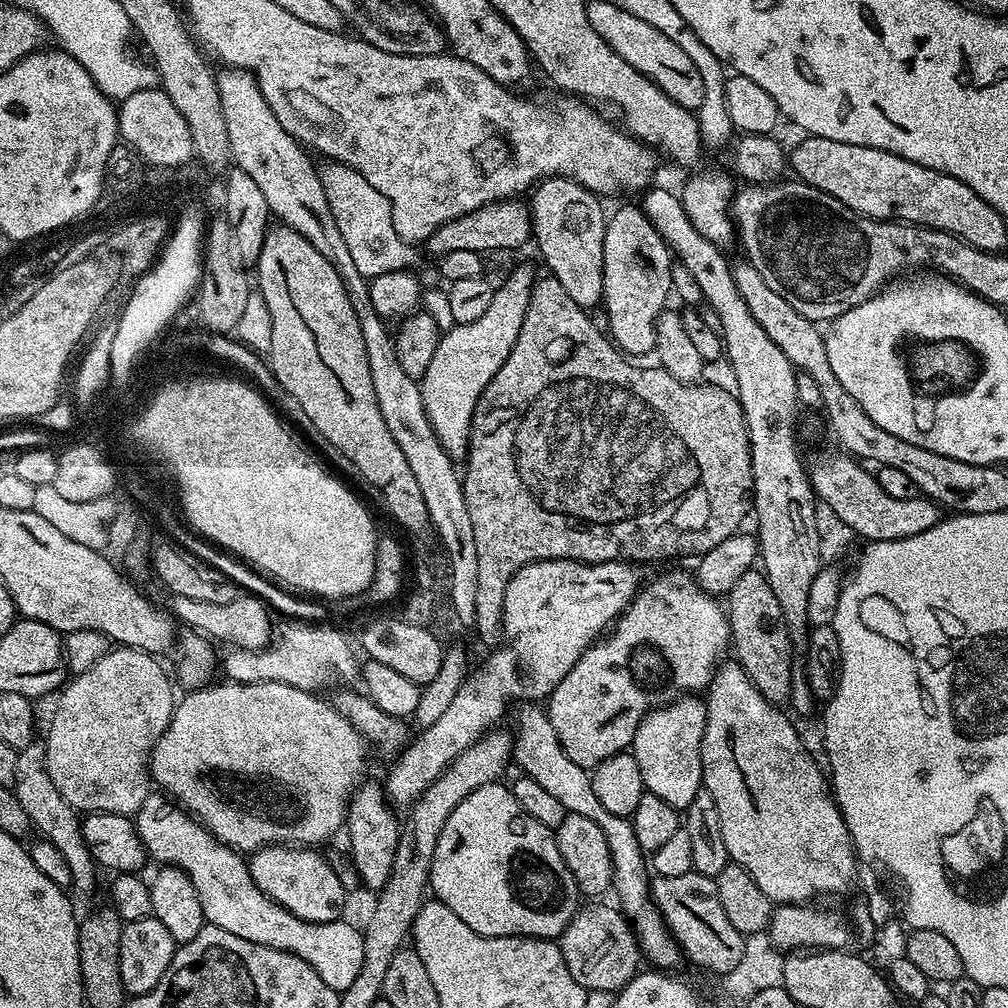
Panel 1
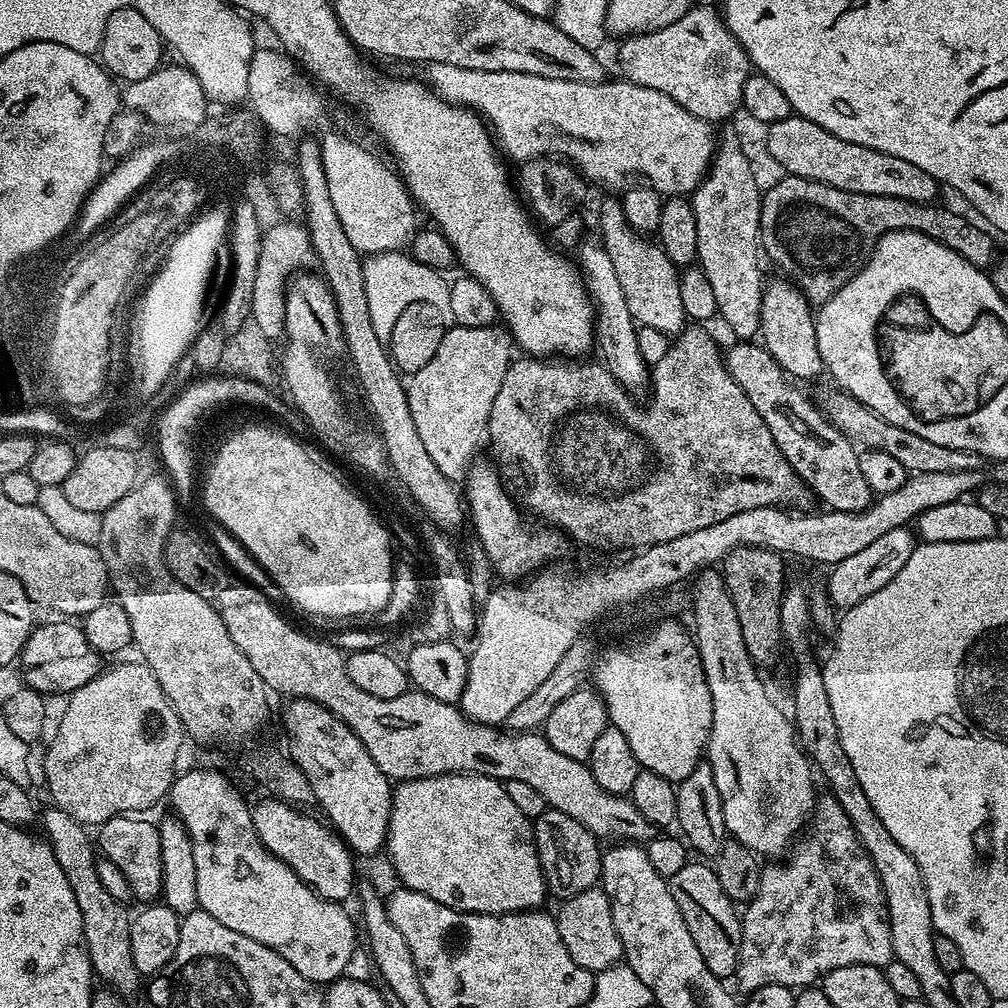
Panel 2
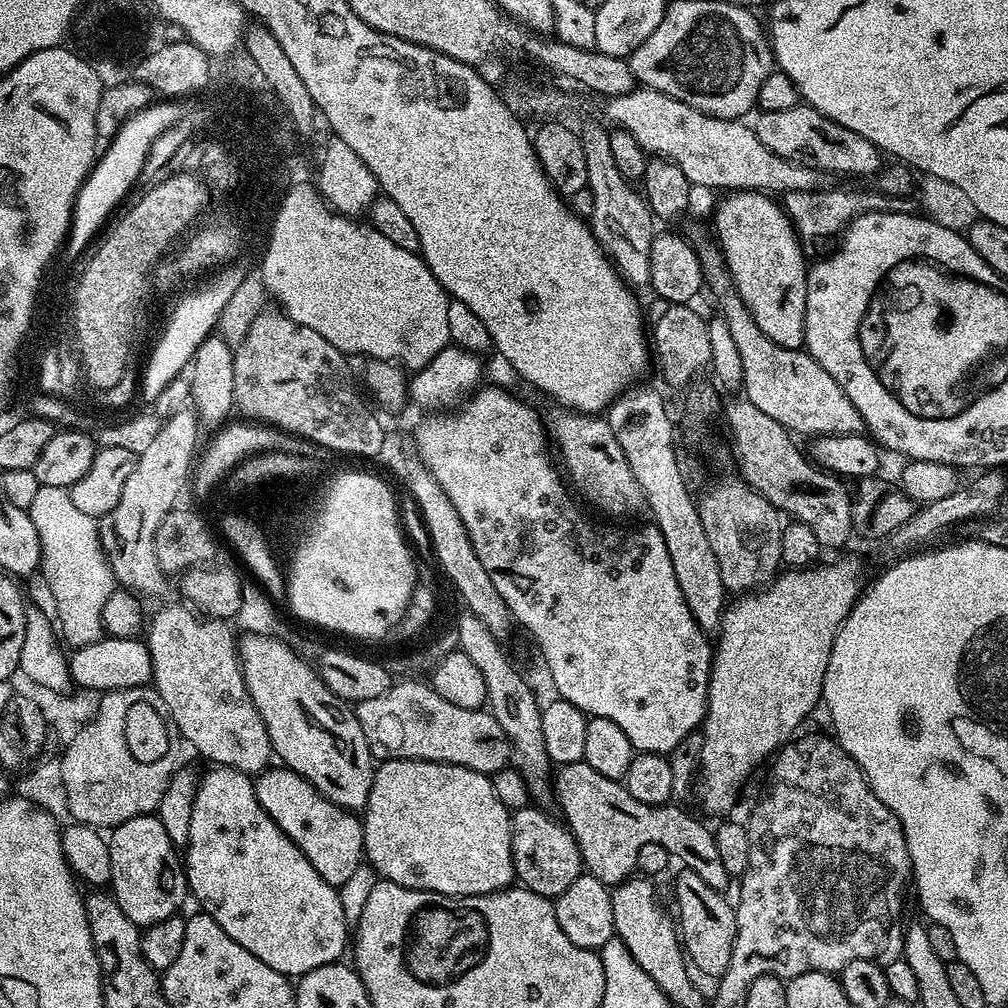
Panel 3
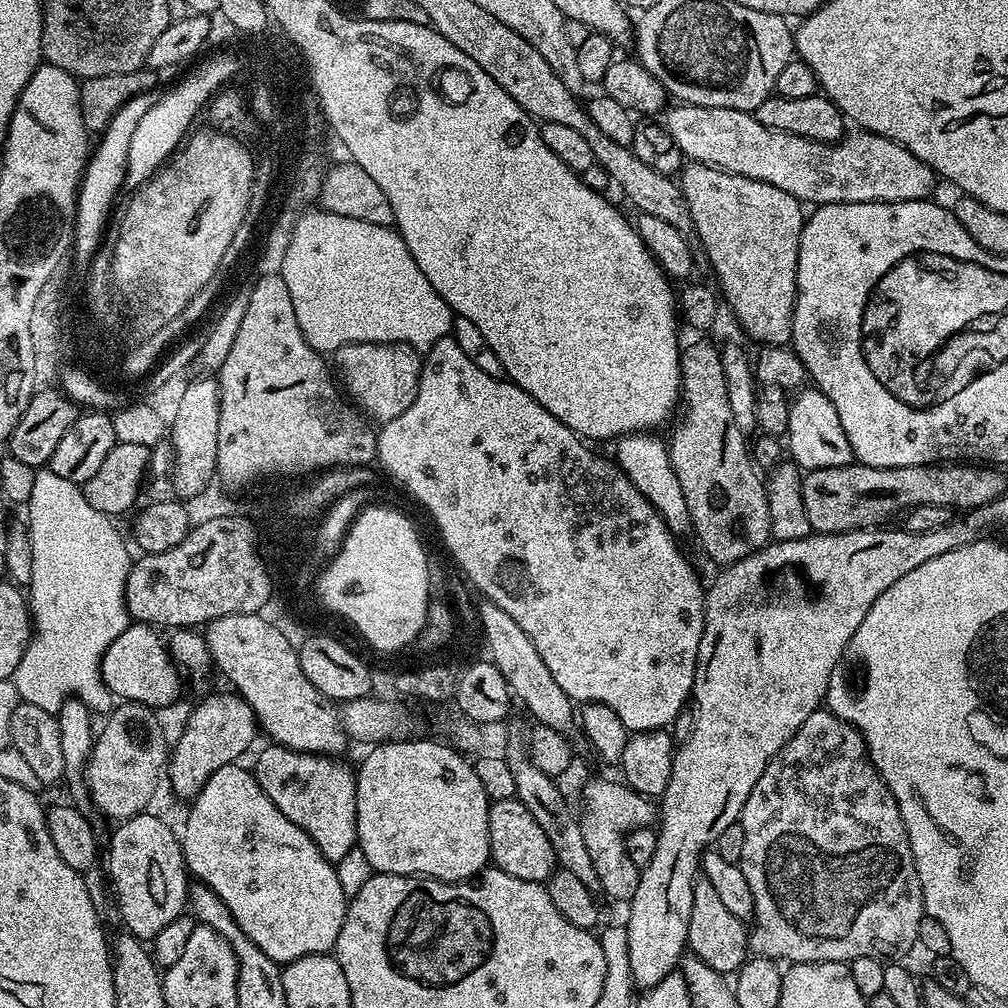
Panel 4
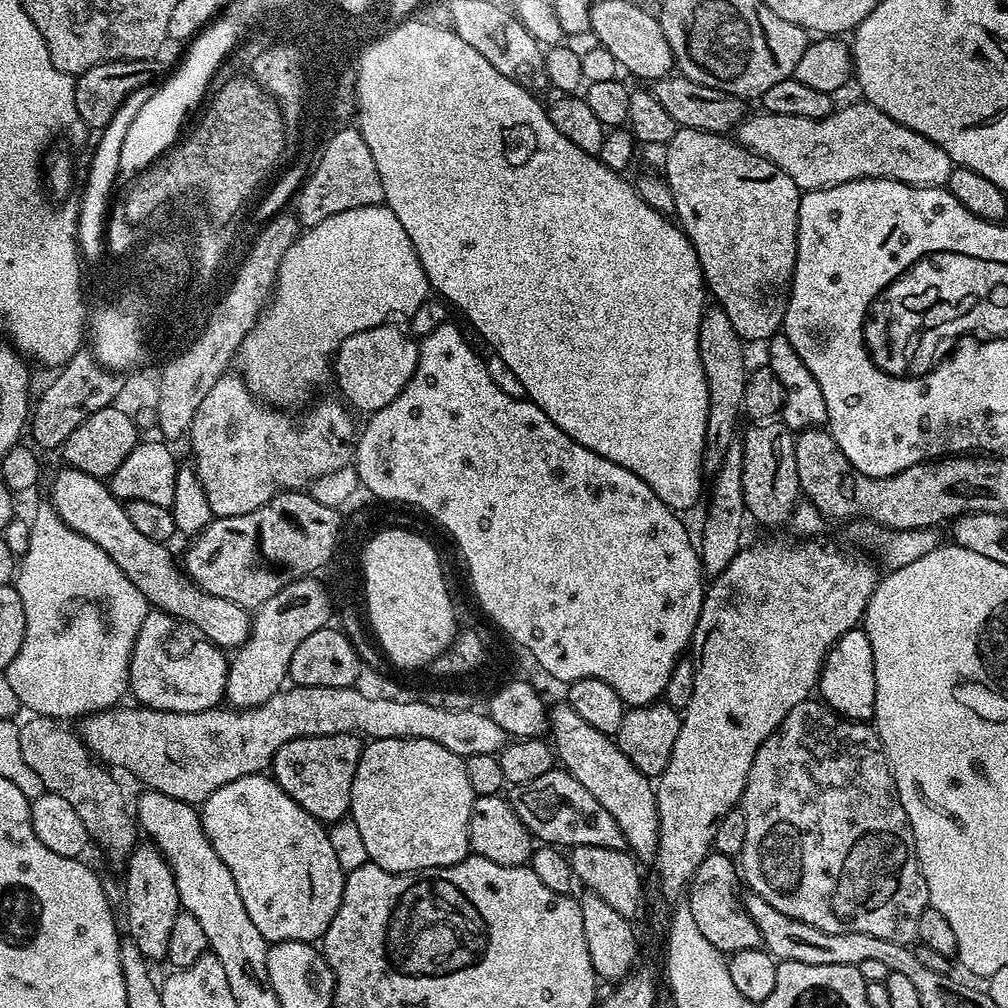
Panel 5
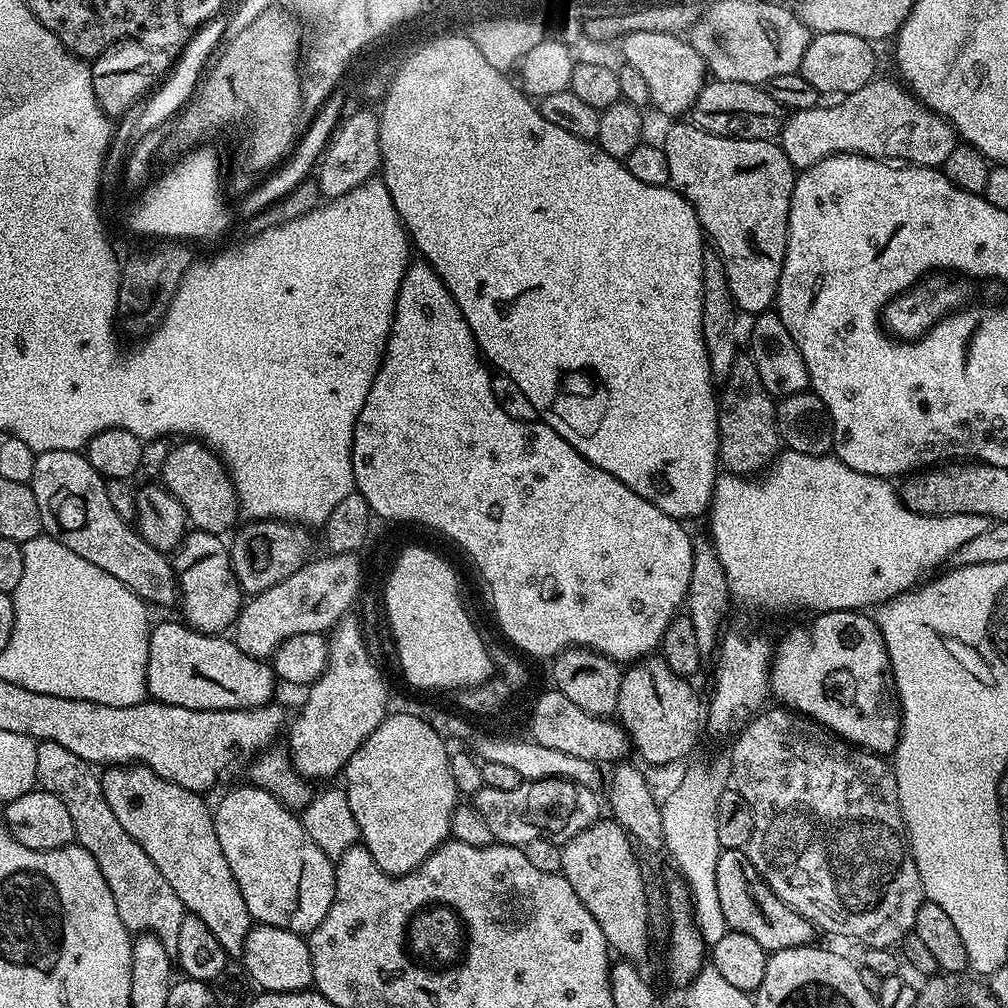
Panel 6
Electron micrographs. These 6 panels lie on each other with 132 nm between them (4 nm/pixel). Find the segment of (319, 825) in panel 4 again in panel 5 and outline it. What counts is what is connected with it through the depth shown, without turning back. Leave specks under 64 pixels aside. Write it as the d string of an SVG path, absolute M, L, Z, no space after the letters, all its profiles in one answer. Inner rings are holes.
M350 732L291 740L278 750L278 754L274 754L270 775L314 819L321 822L341 821L349 815L352 806L352 783L364 745L361 737Z

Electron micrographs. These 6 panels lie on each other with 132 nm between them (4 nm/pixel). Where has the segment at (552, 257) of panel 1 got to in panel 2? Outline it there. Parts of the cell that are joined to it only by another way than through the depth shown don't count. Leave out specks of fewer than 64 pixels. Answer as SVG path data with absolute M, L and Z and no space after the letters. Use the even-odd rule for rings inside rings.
M599 242L581 243L578 248L580 260L578 267L588 294L594 305L594 344L600 348L599 359L606 371L620 383L620 386L632 394L638 393L640 387L650 380L650 364L644 361L644 352L640 349L640 340L636 337L638 325L632 319L630 306L626 306L626 294L622 294L622 285L618 282L618 274L614 274L614 262L610 262L610 254L606 254L604 245Z

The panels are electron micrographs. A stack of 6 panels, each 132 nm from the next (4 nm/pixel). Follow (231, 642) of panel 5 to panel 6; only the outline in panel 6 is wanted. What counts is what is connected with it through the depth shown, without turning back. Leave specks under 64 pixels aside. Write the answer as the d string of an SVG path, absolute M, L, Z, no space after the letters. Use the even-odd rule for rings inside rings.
M49 448L41 451L34 462L34 474L30 485L34 498L38 502L40 527L47 535L62 542L66 550L74 550L78 558L86 558L86 562L94 562L98 570L106 570L106 574L114 574L118 582L122 582L134 594L138 594L149 605L172 604L178 600L178 577L173 561L165 553L150 546L136 531L129 521L122 519L118 510L110 506L108 485L103 476L99 476L90 466L87 455L83 451L71 448Z

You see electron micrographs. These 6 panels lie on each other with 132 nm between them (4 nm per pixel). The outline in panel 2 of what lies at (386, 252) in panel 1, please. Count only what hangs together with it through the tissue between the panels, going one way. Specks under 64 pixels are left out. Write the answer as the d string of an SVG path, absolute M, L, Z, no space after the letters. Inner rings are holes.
M257 47L252 51L247 79L247 101L249 105L252 104L251 111L264 128L266 126L282 138L298 140L304 135L313 135L319 128L324 114L322 98L316 90L311 94L304 94L302 84L305 77L299 72L295 61L283 51L273 48ZM326 132L318 139L330 200L350 244L364 256L405 249L418 225L415 203L399 175L393 169L387 171L364 147L346 136Z

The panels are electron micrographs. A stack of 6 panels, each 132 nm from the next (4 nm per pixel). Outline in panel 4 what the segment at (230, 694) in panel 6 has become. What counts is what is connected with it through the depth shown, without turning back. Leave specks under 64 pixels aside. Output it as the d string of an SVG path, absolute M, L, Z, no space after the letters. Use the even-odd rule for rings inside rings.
M132 622L126 630L122 630L122 634L118 634L118 638L114 638L114 642L110 642L100 663L100 673L113 697L144 704L153 710L168 708L179 698L182 672L165 641L164 644L160 641L159 634L151 624Z

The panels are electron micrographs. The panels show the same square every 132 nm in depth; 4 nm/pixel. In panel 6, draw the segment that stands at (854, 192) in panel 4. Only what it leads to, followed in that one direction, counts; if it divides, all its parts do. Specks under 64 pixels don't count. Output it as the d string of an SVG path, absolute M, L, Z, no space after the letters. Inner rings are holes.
M873 78L862 90L847 93L837 104L821 103L815 108L801 112L793 111L784 121L784 128L778 137L786 158L790 158L793 168L803 170L838 154L858 154L875 160L903 162L918 168L940 168L946 158L956 149L958 137L956 129L927 104L917 100L903 83Z

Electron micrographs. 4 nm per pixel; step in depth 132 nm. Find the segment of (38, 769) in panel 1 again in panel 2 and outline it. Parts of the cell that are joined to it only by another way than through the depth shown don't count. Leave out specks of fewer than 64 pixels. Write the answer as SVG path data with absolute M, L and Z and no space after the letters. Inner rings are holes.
M48 806L45 812L43 809L42 820L43 816L43 835L54 850L54 858L58 858L58 866L62 866L62 874L66 874L66 882L70 882L70 890L74 890L74 898L78 901L78 911L82 913L84 945L92 963L92 971L99 979L101 976L104 979L101 981L112 991L129 994L142 984L142 977L136 971L134 958L130 954L130 912L127 912L128 908L123 903L110 896L98 878L98 856L89 829L55 806Z

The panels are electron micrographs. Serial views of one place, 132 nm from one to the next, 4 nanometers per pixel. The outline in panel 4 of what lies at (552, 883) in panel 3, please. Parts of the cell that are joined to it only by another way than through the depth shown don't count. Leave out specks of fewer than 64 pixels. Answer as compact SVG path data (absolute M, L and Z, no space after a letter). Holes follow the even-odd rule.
M515 798L510 800L494 800L488 806L488 829L490 830L491 863L506 874L514 874L514 878L522 878L526 882L539 884L547 881L556 871L556 854L554 846L550 846L550 838L538 822L534 822L534 814L522 806Z

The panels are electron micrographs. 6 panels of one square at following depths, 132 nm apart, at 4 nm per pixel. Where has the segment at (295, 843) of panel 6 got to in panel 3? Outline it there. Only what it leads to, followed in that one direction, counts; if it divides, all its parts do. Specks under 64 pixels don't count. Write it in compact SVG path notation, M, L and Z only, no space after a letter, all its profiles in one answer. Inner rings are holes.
M213 767L196 785L194 814L190 814L190 838L186 849L188 891L201 904L203 911L238 946L246 946L250 954L262 958L266 966L289 978L305 976L323 964L335 964L344 947L349 947L350 923L342 910L337 889L310 866L306 854L276 825L274 818L262 810L256 797L253 777L238 769Z

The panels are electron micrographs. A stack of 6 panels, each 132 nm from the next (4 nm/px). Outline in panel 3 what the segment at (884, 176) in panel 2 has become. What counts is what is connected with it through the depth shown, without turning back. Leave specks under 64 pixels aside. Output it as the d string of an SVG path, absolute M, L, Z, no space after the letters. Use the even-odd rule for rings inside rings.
M803 102L795 104L790 110L770 110L760 112L754 121L758 134L758 142L766 146L766 150L774 150L782 158L792 160L795 164L807 164L809 168L821 173L837 172L840 176L872 176L881 171L882 153L862 134L854 134L846 126L838 126L826 114L814 110Z

